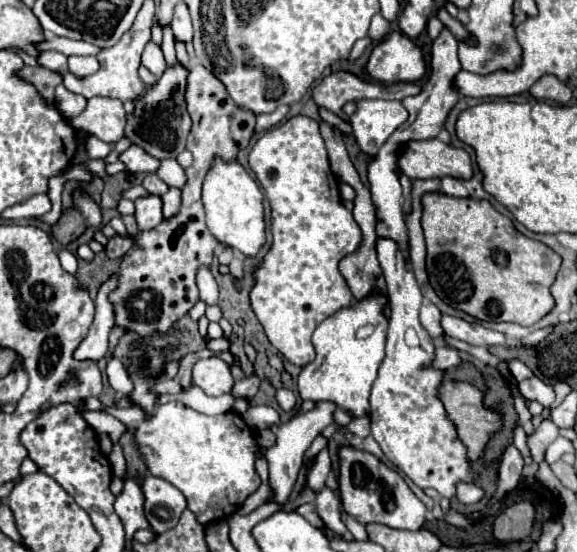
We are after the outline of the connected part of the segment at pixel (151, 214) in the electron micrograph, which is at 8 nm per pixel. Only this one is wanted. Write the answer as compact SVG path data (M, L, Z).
M147 194L135 200L135 218L139 224L139 230L147 230L147 228L155 228L155 224L159 224L163 220L163 200L161 196L155 194Z

